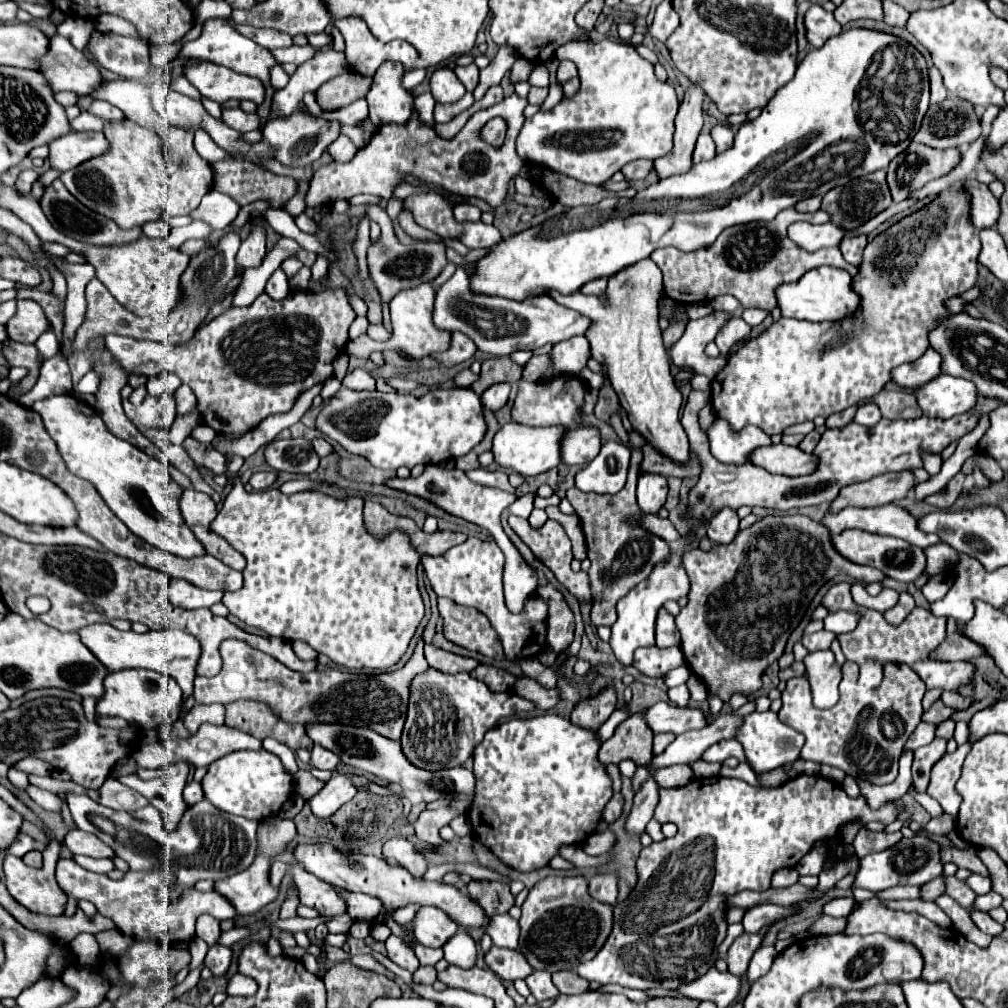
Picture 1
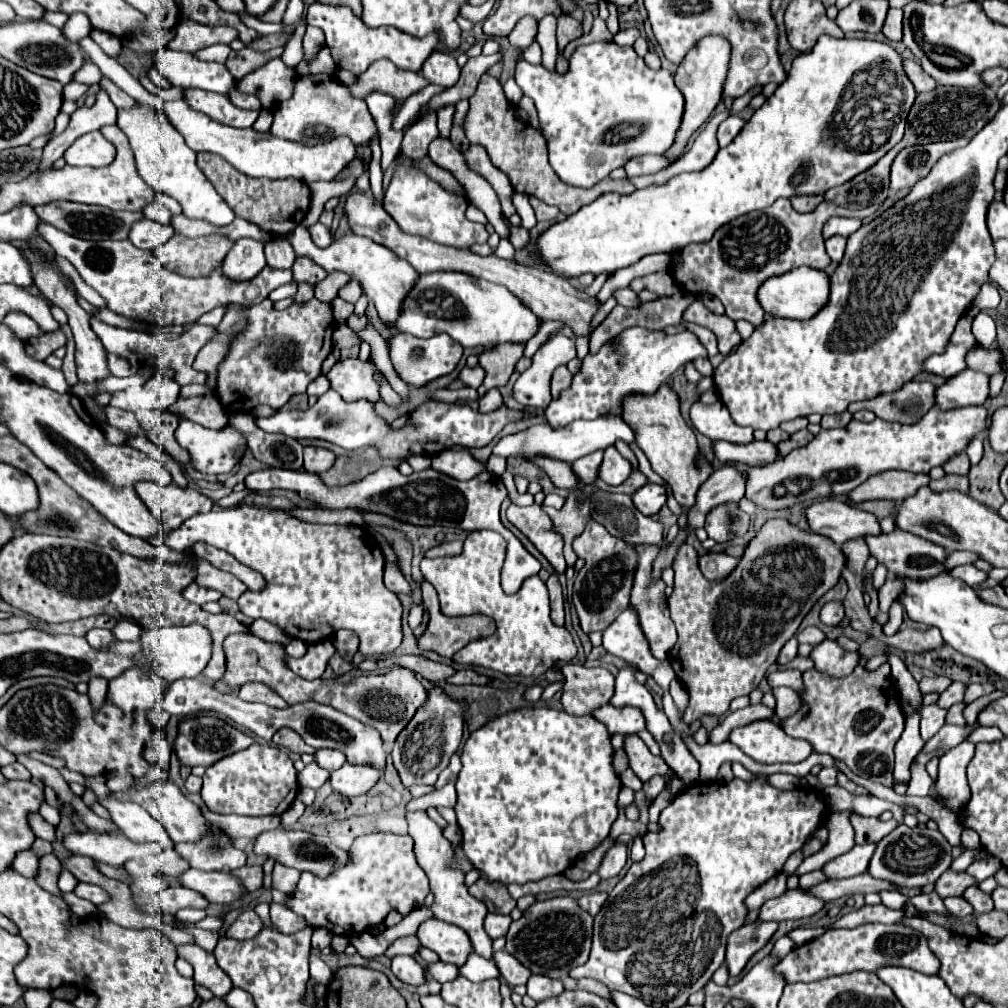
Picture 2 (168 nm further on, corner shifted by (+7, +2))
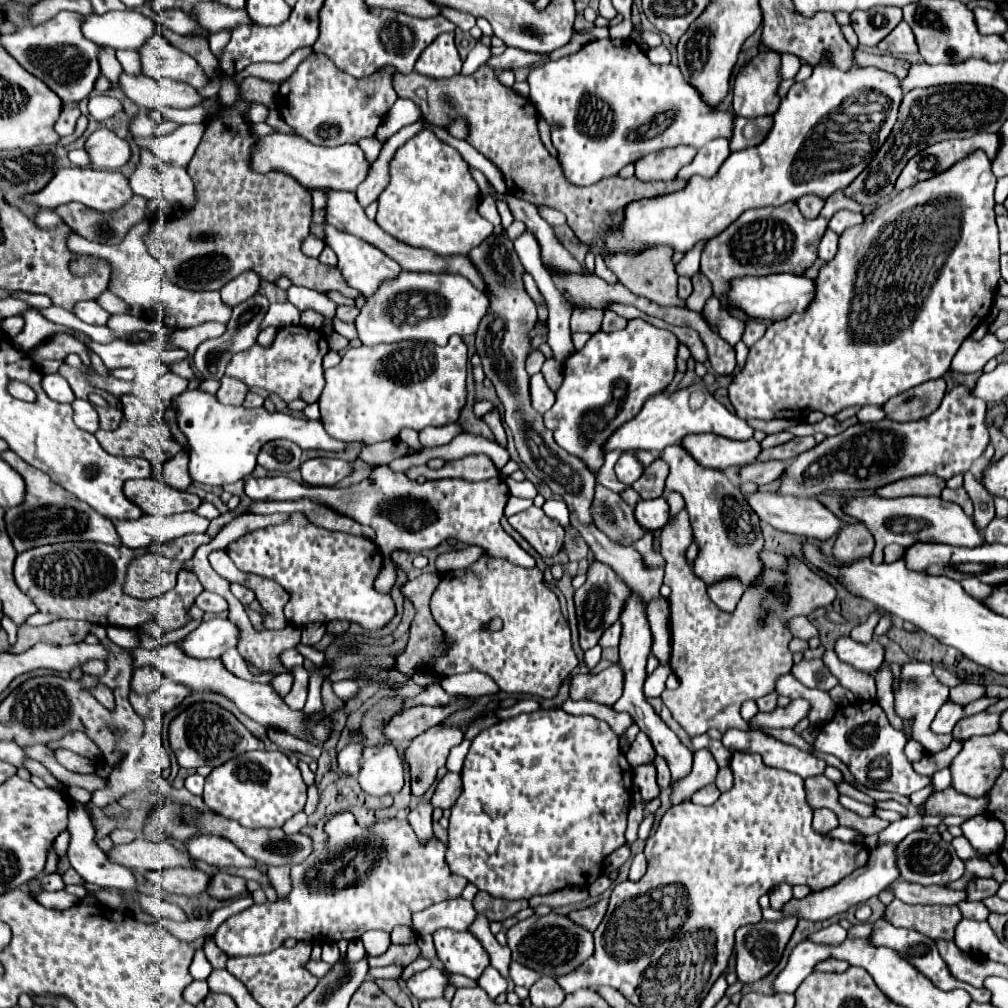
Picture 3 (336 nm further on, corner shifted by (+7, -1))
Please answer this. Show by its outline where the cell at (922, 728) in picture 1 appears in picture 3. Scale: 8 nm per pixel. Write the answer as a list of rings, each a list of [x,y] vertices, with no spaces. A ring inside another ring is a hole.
[[[946,700],[932,722],[932,730],[936,734],[950,734],[952,728],[956,726],[956,722],[960,722],[962,718],[964,718],[964,706]]]

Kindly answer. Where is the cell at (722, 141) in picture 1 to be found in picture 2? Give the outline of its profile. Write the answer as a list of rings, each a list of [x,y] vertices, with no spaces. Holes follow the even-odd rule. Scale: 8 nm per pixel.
[[[730,115],[728,119],[724,119],[724,121],[718,125],[718,133],[716,133],[720,147],[730,145],[732,139],[738,135],[738,131],[744,127],[744,123],[746,123],[746,121],[740,119],[738,115]]]

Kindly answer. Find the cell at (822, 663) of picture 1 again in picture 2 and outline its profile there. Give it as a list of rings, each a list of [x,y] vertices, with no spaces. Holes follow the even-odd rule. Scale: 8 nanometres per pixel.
[[[824,639],[820,645],[812,649],[810,659],[814,661],[816,671],[826,673],[832,679],[842,679],[854,671],[856,655],[858,653],[848,653],[842,647],[838,647],[838,643]]]

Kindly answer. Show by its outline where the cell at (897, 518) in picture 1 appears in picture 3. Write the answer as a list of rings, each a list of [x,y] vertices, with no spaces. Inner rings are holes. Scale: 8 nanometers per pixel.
[[[756,490],[754,494],[748,494],[746,500],[752,506],[752,510],[760,516],[760,520],[764,520],[766,524],[770,524],[772,528],[780,532],[800,534],[800,536],[816,538],[816,540],[828,540],[842,528],[842,522],[816,498],[798,498],[798,496],[784,496],[778,492]]]

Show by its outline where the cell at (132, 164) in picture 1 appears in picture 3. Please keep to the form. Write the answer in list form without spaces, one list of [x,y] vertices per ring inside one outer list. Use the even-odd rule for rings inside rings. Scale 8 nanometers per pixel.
[[[64,168],[58,170],[58,174],[50,180],[50,184],[44,190],[26,196],[26,200],[46,208],[56,208],[68,202],[80,202],[88,208],[108,212],[128,202],[130,196],[132,196],[132,188],[128,184],[128,178],[124,178],[120,172],[90,172],[90,168]]]

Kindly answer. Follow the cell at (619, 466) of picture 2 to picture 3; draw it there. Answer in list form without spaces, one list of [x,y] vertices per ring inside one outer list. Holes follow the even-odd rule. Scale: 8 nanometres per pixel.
[[[628,450],[620,456],[620,460],[616,462],[616,476],[620,478],[620,482],[624,484],[634,484],[644,472],[642,462],[636,458],[634,450]]]

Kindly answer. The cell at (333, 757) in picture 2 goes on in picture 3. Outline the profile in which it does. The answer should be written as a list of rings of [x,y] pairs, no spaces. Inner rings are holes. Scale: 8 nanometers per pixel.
[[[348,744],[340,754],[338,754],[338,768],[344,774],[358,774],[362,766],[362,746],[360,744]]]

